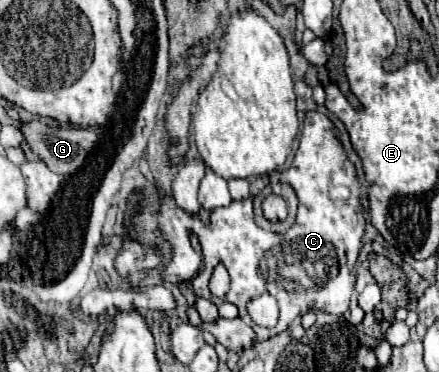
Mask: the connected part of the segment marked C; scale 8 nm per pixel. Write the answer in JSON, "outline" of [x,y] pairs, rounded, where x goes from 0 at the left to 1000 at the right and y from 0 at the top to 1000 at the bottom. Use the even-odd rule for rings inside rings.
{"outline":[[[695,306],[681,376],[686,387],[672,409],[672,430],[663,452],[645,462],[645,489],[663,495],[681,532],[677,591],[645,634],[604,624],[581,602],[572,538],[531,538],[517,559],[485,565],[476,575],[476,602],[467,602],[453,581],[435,581],[431,570],[412,565],[390,527],[371,527],[371,543],[358,565],[358,597],[367,618],[421,608],[453,640],[462,715],[458,731],[431,753],[444,796],[462,796],[481,812],[503,812],[503,801],[490,801],[476,785],[476,753],[490,710],[508,710],[517,720],[526,780],[522,790],[513,790],[513,806],[531,812],[544,828],[544,855],[576,882],[581,919],[599,919],[640,898],[695,833],[736,828],[754,833],[754,844],[781,844],[795,828],[831,591],[818,565],[822,548],[809,452],[786,425],[763,360],[768,349],[740,306]],[[599,785],[613,785],[631,801],[636,866],[626,882],[590,882],[563,844],[554,844],[558,817],[572,801],[595,796]]]}

